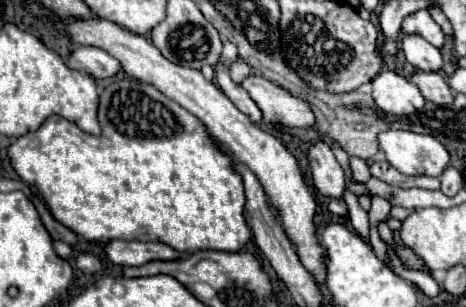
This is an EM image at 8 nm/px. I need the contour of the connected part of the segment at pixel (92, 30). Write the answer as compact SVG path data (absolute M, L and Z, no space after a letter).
M92 19L92 23L60 21L58 27L64 29L66 33L70 33L72 39L80 45L94 45L94 47L104 49L106 53L110 53L112 57L116 57L120 61L120 65L128 77L134 77L142 83L154 85L166 97L174 99L178 105L182 105L186 111L190 111L194 117L198 117L206 125L208 133L214 139L218 139L224 147L228 147L232 151L232 155L258 177L270 205L278 213L278 219L280 219L288 239L296 245L296 253L302 259L304 267L308 267L308 271L312 271L312 275L318 283L324 283L324 249L320 247L320 241L314 235L314 231L316 231L314 197L310 195L308 187L304 185L304 179L302 179L302 173L300 173L300 167L298 167L294 155L274 135L256 127L244 113L240 113L236 109L236 105L224 95L224 91L220 87L216 87L212 81L206 81L198 69L182 67L182 65L168 61L142 35L126 31L108 19Z

